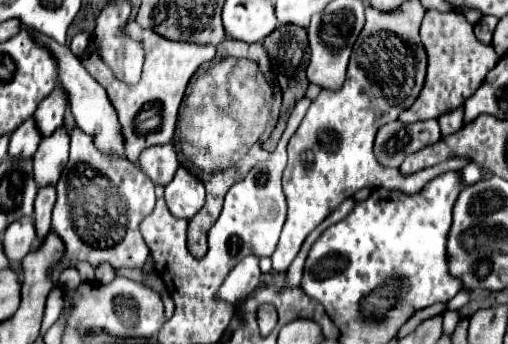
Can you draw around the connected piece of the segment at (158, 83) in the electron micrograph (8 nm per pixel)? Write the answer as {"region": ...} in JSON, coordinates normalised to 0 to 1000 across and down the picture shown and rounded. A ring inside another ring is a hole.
{"region":[[[254,58],[254,70],[242,81],[242,93],[246,93],[246,105],[278,122],[285,140],[281,215],[266,250],[250,250],[246,238],[230,233],[222,221],[219,198],[199,174],[195,134],[187,128],[187,116],[175,116],[175,134],[156,163],[156,174],[167,192],[167,203],[211,262],[215,291],[219,291],[219,302],[230,326],[234,360],[238,360],[238,390],[246,395],[246,453],[250,453],[250,465],[266,471],[270,453],[285,430],[333,419],[341,407],[348,320],[352,320],[352,302],[360,291],[368,238],[396,186],[419,174],[423,134],[337,122],[337,116],[325,116],[321,105],[305,99],[301,87],[278,87],[278,76],[266,58]]]}

